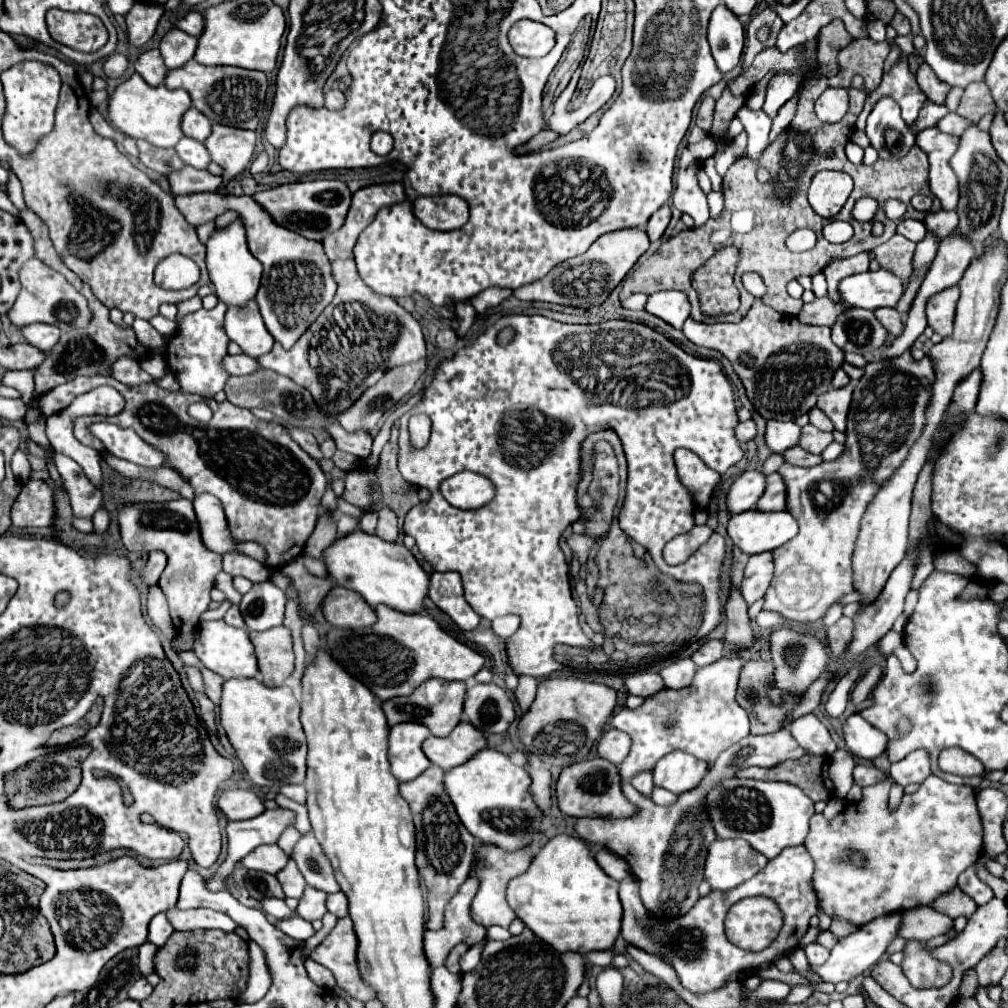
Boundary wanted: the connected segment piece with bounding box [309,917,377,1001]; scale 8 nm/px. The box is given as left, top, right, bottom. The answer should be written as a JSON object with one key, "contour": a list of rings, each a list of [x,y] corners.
{"contour":[[[341,917],[333,931],[311,951],[311,959],[327,967],[337,985],[343,987],[351,997],[369,1001],[377,997],[377,991],[369,987],[357,967],[357,935],[351,917]]]}

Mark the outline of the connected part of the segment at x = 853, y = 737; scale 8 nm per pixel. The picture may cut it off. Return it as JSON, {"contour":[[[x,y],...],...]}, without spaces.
{"contour":[[[849,715],[843,723],[843,739],[851,755],[873,761],[887,747],[887,735],[869,725],[861,715]]]}

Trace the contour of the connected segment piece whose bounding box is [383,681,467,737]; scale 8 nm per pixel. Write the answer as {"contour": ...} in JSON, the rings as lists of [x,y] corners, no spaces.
{"contour":[[[451,681],[451,683],[443,683],[445,685],[445,693],[443,699],[437,703],[429,703],[427,695],[425,695],[425,687],[417,687],[413,691],[413,695],[409,697],[399,697],[399,699],[389,699],[383,703],[383,711],[387,715],[389,725],[395,723],[403,723],[403,721],[417,721],[417,723],[425,723],[425,727],[431,729],[433,735],[437,737],[445,737],[453,731],[453,727],[461,721],[461,713],[463,713],[463,699],[465,699],[465,691],[467,685],[463,681]]]}

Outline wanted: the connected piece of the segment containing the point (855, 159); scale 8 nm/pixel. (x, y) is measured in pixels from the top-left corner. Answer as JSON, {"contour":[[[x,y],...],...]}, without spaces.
{"contour":[[[847,143],[847,147],[845,147],[845,153],[847,153],[847,157],[849,157],[849,161],[851,163],[855,163],[855,165],[859,165],[861,161],[863,161],[863,149],[857,145],[857,143]]]}

